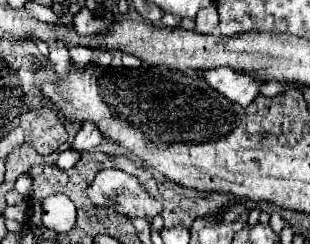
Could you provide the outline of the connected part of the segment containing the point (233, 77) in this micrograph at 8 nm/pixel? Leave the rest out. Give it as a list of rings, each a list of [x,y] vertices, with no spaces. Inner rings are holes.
[[[226,68],[206,70],[204,80],[214,90],[222,92],[230,102],[236,102],[240,106],[248,106],[258,96],[258,90],[260,90],[260,82],[256,78],[250,78],[248,74],[238,74]]]

